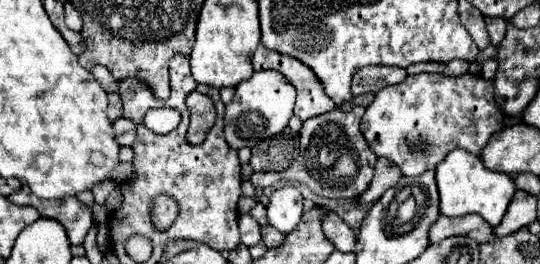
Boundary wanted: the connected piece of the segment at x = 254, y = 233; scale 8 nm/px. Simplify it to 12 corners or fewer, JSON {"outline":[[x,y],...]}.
{"outline":[[240,215],[244,245],[260,241],[260,225],[252,215]]}

